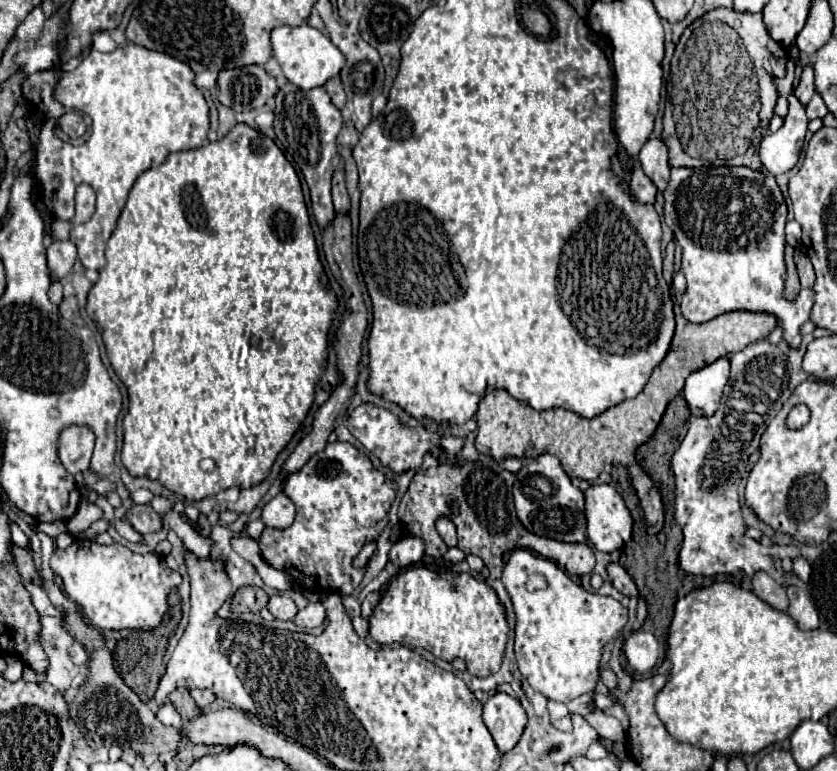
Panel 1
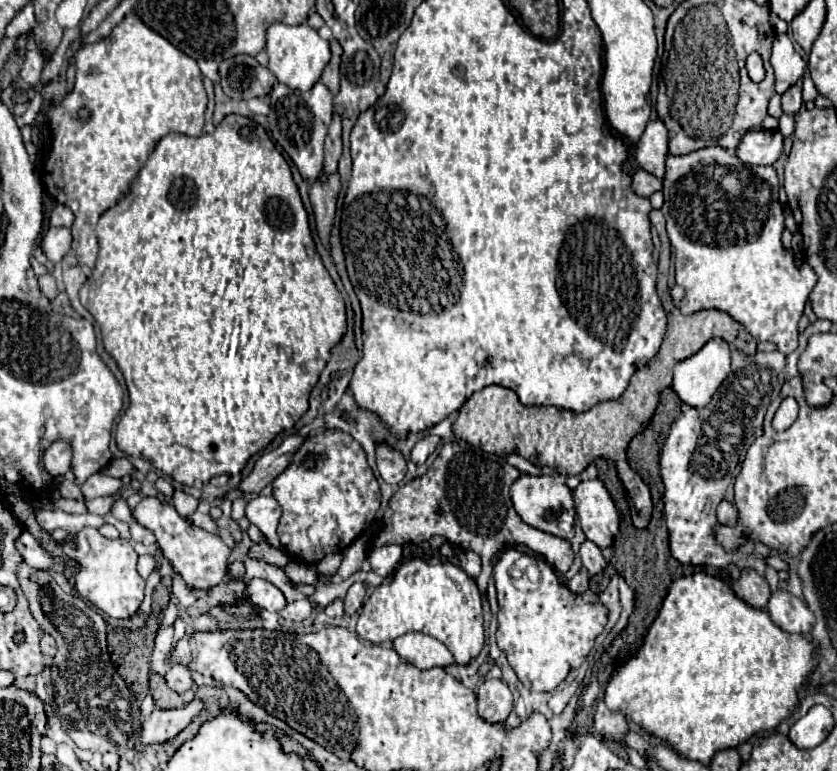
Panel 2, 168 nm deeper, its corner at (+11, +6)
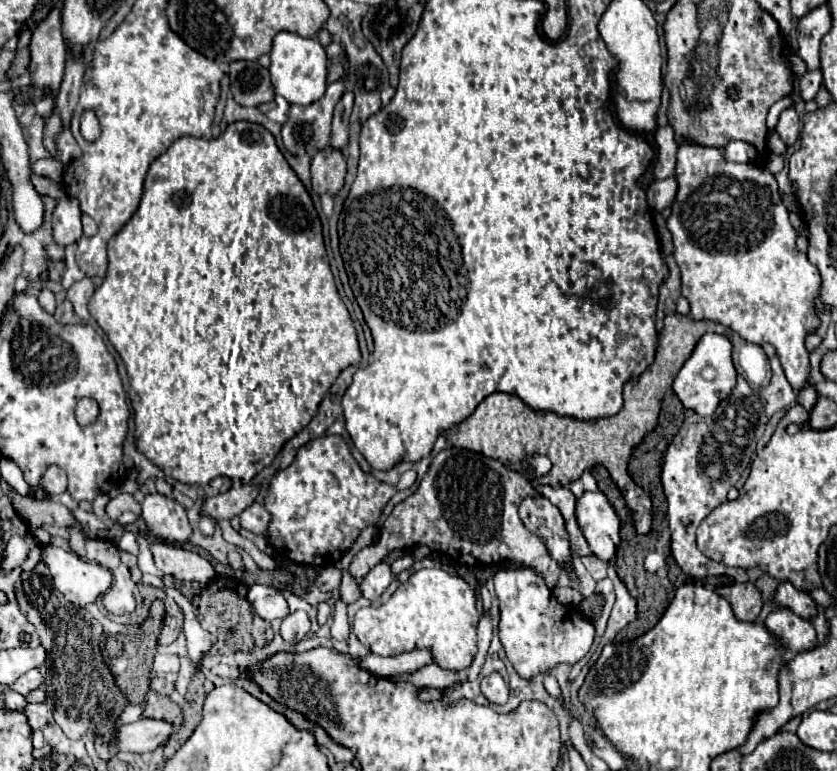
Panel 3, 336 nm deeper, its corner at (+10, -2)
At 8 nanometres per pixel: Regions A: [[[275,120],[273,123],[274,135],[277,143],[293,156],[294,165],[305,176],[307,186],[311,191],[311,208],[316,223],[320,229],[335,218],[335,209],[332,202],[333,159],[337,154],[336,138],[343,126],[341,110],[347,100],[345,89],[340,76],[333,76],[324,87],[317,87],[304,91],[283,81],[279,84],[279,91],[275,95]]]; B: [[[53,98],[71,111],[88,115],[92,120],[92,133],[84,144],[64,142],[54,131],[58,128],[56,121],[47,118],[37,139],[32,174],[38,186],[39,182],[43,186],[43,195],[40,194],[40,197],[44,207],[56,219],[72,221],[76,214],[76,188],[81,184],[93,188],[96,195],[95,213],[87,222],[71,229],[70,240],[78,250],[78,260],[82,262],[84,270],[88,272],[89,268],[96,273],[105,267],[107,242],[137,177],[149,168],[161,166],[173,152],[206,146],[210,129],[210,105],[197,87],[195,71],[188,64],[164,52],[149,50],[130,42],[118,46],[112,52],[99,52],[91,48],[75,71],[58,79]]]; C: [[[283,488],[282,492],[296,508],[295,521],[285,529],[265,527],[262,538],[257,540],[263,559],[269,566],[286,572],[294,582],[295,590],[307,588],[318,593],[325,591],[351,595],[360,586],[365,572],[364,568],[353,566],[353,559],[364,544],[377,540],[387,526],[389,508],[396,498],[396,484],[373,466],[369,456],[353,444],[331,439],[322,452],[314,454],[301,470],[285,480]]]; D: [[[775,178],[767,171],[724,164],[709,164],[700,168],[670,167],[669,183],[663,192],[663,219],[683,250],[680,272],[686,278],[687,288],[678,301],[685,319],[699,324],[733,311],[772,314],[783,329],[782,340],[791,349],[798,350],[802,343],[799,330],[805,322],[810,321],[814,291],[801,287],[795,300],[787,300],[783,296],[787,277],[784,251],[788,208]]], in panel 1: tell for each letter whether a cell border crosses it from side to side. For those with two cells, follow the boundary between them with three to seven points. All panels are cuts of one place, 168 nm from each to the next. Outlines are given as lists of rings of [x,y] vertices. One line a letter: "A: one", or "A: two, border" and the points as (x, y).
A: two, border (324, 87), (330, 100), (340, 110)
B: one
C: one
D: one

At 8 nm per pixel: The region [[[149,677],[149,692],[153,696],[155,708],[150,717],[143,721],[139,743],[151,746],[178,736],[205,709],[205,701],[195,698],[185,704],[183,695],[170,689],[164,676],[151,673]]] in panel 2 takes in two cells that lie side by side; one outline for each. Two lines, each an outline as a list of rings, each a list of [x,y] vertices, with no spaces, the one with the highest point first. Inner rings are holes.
[[[160,674],[149,676],[149,692],[153,696],[155,707],[159,709],[181,708],[185,706],[183,695],[177,694],[166,684],[166,679]]]
[[[195,698],[181,708],[159,709],[154,711],[142,724],[139,743],[151,746],[172,740],[184,731],[205,709],[205,701]]]

